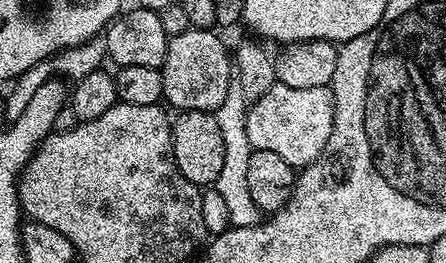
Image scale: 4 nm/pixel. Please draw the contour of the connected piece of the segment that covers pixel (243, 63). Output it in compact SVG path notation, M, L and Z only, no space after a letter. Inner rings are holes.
M244 40L237 48L234 48L232 57L234 63L234 80L236 83L236 94L240 98L230 94L216 111L216 121L222 133L223 145L226 149L225 157L222 162L221 173L212 185L225 201L228 209L229 225L235 228L252 228L261 223L262 213L255 205L247 189L247 164L250 163L250 154L254 150L246 136L245 115L250 106L251 99L261 96L266 90L277 83L276 65L273 57L268 56L264 47L257 41ZM255 42L255 43L254 43Z

